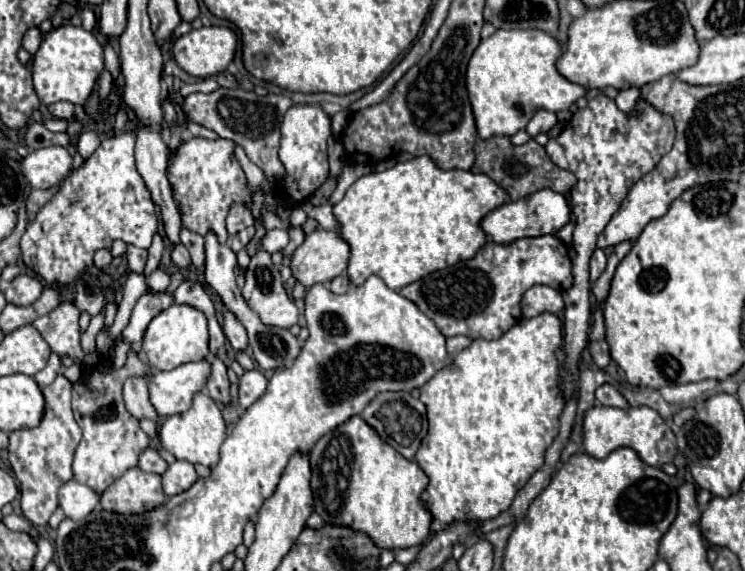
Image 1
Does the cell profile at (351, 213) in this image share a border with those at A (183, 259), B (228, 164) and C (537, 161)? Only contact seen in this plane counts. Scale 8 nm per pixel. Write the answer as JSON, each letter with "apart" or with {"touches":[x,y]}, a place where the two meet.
{"A":"apart","B":"apart","C":{"touches":[493,181]}}

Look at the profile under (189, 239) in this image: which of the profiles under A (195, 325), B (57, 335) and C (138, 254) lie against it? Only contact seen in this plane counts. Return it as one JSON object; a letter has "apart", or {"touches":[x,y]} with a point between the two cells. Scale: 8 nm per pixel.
{"A":"apart","B":"apart","C":"apart"}

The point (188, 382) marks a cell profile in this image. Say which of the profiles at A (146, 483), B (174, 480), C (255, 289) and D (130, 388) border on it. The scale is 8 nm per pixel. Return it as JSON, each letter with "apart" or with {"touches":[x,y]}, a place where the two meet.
{"A":"apart","B":"apart","C":"apart","D":{"touches":[150,401]}}

